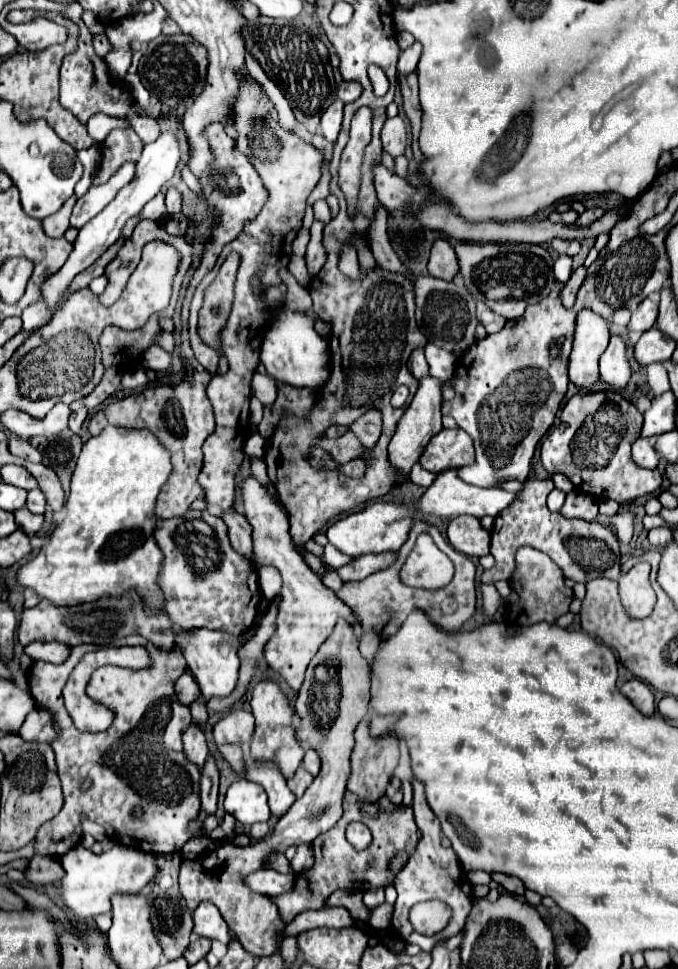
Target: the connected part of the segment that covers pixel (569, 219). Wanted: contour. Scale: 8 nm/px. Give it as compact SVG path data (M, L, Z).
M568 210L568 212L550 212L550 216L548 216L552 222L564 222L564 224L574 224L576 222L576 218L578 218L578 212L574 212L574 210Z

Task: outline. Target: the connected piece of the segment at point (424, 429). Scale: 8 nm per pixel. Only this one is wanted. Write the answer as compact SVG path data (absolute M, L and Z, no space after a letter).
M426 376L420 380L420 388L414 396L414 400L410 402L408 410L404 412L404 416L398 422L396 434L392 436L392 442L388 444L388 460L392 462L392 466L396 466L396 470L400 470L400 474L408 476L412 466L418 462L418 458L422 456L426 444L430 442L430 438L434 434L438 434L442 430L442 414L440 414L440 402L442 402L442 392L440 392L440 380Z

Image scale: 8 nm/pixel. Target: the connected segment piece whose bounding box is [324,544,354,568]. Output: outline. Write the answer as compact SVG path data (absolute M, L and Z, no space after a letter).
M328 544L324 548L324 562L330 564L330 566L334 566L334 568L340 568L340 566L348 564L350 560L354 560L354 558L348 556L348 554L344 554L344 552L340 552L340 550L336 550L332 544Z

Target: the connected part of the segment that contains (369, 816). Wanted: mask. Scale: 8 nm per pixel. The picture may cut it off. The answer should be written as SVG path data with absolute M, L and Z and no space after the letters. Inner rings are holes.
M346 792L344 794L344 814L342 814L340 822L322 836L322 848L320 848L320 854L316 854L314 866L310 870L306 870L306 876L296 874L296 886L292 888L292 892L280 894L280 900L276 896L276 898L272 898L272 902L276 902L276 906L280 906L280 916L288 924L294 920L296 914L300 914L304 910L322 908L324 900L334 890L366 892L370 888L388 886L394 882L394 874L388 868L388 860L392 856L396 856L400 850L406 850L408 854L412 854L416 844L418 844L418 828L416 828L410 806L402 806L402 804L394 806L386 796L380 798L380 802L368 804L368 802L360 800L358 796ZM352 820L362 820L372 832L374 840L372 840L370 848L364 852L356 852L344 836L344 830Z

